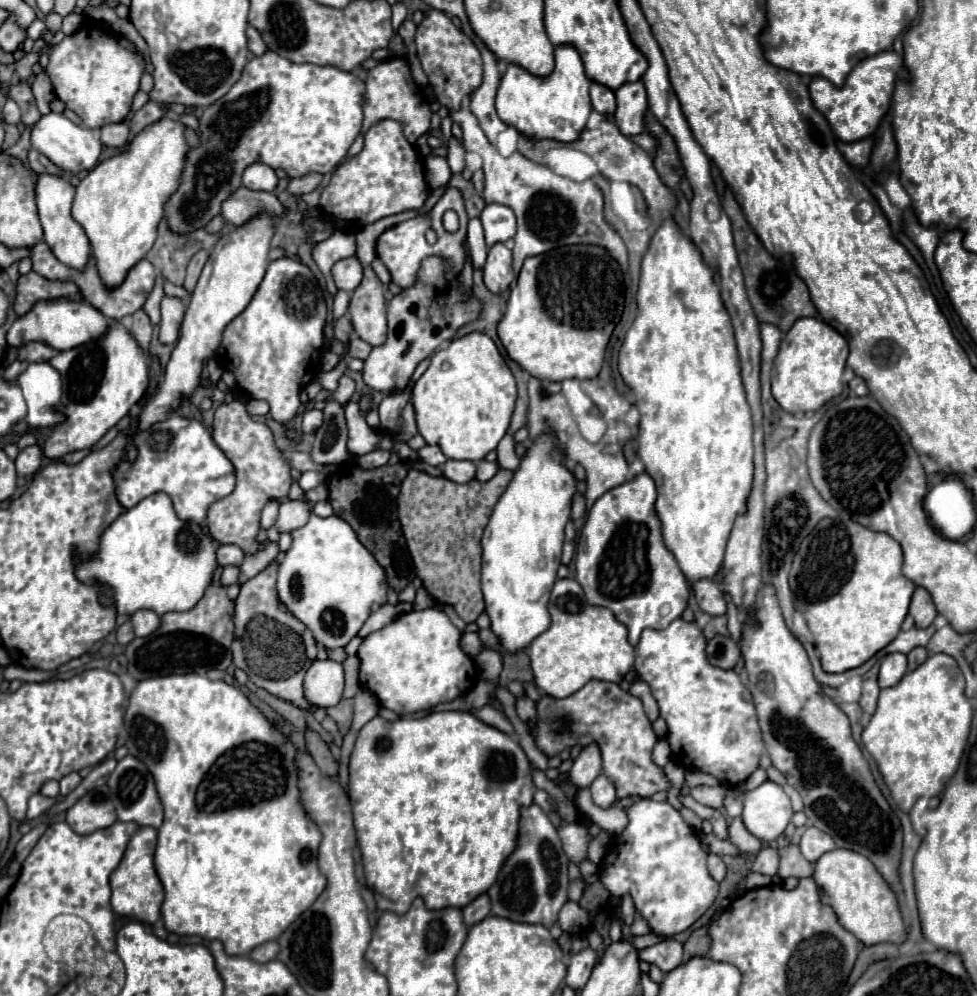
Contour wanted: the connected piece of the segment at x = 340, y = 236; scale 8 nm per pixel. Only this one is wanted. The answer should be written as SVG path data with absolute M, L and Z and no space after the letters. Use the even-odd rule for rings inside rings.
M336 231L326 241L314 245L314 261L318 263L320 271L324 273L327 280L327 290L332 295L336 295L338 291L335 283L331 280L332 265L340 259L346 259L346 257L356 257L356 235L354 233Z

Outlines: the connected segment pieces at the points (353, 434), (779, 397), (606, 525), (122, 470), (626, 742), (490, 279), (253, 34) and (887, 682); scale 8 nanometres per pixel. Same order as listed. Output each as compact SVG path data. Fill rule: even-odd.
M346 403L346 421L348 421L348 451L352 455L366 455L378 449L382 441L382 433L378 429L370 429L364 415L360 415L358 403Z
M804 317L786 333L772 371L772 397L786 413L818 411L842 393L842 373L848 359L848 341L830 325Z
M648 473L604 493L588 513L576 545L576 579L590 605L602 605L626 625L628 641L638 643L646 627L664 629L688 605L688 585L674 555L666 549L656 517L656 487Z
M170 415L168 419L154 423L150 429L138 431L132 437L132 443L138 451L136 459L130 461L122 457L112 473L116 497L124 509L130 509L144 497L162 491L172 499L174 511L182 521L200 525L206 521L208 507L234 491L234 467L216 447L210 429L198 419Z
M588 681L580 691L570 697L554 699L542 697L538 701L538 725L536 725L536 747L548 757L562 753L566 747L576 743L586 747L588 743L598 743L602 749L604 775L616 785L618 799L624 797L652 797L656 791L668 789L668 779L662 767L652 763L652 747L656 743L656 733L648 721L642 701L622 691L616 683Z
M496 243L488 251L484 265L484 283L492 293L502 293L516 279L512 271L512 251L504 243Z
M250 25L248 27L248 31L246 31L246 35L248 35L248 47L250 47L250 51L256 55L256 57L260 57L260 55L264 55L266 53L266 45L264 45L264 41L262 41L262 37L260 37L260 33Z
M890 653L880 665L880 675L878 675L878 685L884 687L894 687L902 675L908 671L906 655L904 653Z

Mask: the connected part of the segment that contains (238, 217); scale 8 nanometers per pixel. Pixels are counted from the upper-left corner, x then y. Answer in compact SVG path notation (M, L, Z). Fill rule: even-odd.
M238 187L224 203L222 203L222 217L234 225L242 225L260 211L286 215L286 207L276 199L274 193L252 191L246 187Z

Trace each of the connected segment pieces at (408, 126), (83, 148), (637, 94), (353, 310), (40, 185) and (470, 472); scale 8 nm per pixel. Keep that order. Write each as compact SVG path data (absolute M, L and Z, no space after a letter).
M392 57L390 61L382 61L370 69L364 95L364 131L382 119L396 119L404 125L404 135L414 145L418 137L430 129L430 115L430 105L422 99L418 85L412 85L412 73L406 59Z
M50 111L48 115L42 115L38 123L32 125L32 147L42 155L46 155L62 171L72 171L72 173L94 169L98 165L98 157L102 151L102 143L96 131L78 127L62 113L54 113L54 111Z
M642 81L636 83L624 83L616 91L616 113L614 121L622 135L634 137L646 131L644 117L648 111L648 99L646 99L646 89Z
M372 267L364 269L362 283L354 289L350 299L350 315L354 333L370 343L372 347L384 345L388 325L386 325L386 299L384 283L376 277Z
M48 173L38 175L36 203L38 203L40 221L44 227L44 241L50 245L50 249L58 257L58 261L62 261L64 265L68 265L72 269L82 269L90 257L90 241L88 241L82 225L76 223L70 213L74 191L76 189L72 187L72 183L60 175L48 175Z
M448 459L442 465L442 471L444 471L444 477L448 477L454 483L468 483L476 475L476 465L472 461L454 461L454 459Z

